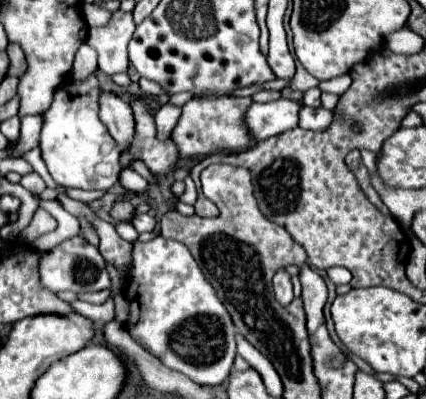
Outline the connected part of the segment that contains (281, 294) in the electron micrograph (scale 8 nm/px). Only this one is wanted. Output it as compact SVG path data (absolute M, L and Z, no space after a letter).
M279 269L275 273L273 287L275 287L275 297L281 305L287 305L293 301L293 283L291 283L291 275L285 269Z

